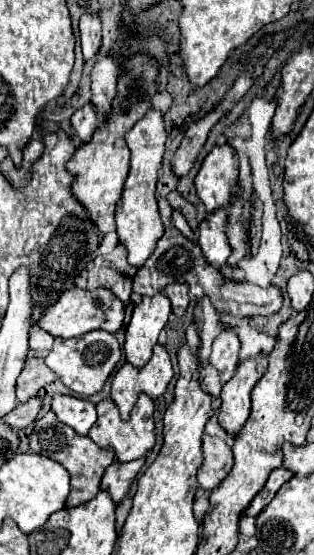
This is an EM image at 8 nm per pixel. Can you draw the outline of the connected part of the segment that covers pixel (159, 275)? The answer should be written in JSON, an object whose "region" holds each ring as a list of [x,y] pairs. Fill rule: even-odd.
{"region":[[[158,199],[158,211],[164,223],[164,235],[158,241],[154,253],[148,257],[148,261],[140,267],[138,275],[134,277],[134,293],[144,297],[158,295],[166,285],[170,283],[186,283],[194,297],[202,299],[204,295],[210,297],[218,313],[234,315],[234,317],[256,317],[256,315],[274,315],[282,307],[282,291],[274,285],[262,289],[252,283],[236,283],[230,279],[224,279],[220,271],[216,271],[212,265],[206,263],[202,251],[198,245],[190,243],[174,225],[172,225],[172,207],[166,199]]]}

